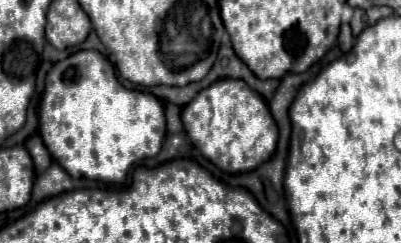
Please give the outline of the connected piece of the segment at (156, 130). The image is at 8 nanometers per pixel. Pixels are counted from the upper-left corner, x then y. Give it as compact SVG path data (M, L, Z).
M81 50L71 54L69 58L57 62L45 80L45 94L39 110L39 130L41 130L41 112L43 112L43 142L53 154L53 158L73 176L73 178L89 178L121 184L127 178L127 170L145 158L155 156L161 150L165 138L165 114L163 104L153 96L137 90L125 88L117 82L113 64L109 70L109 62L97 50Z

